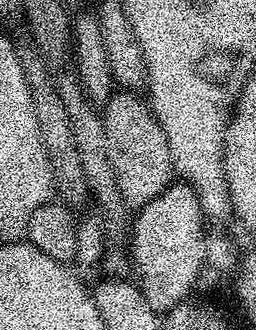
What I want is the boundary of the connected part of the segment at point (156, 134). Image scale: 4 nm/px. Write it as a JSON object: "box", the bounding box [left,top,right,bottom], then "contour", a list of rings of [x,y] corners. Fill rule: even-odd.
{"box":[102,89,173,209],"contour":[[[131,89],[116,90],[107,100],[102,116],[105,145],[109,145],[113,177],[117,177],[124,204],[132,209],[149,205],[153,197],[157,197],[173,182],[173,164],[165,129],[161,129],[150,102]]]}

